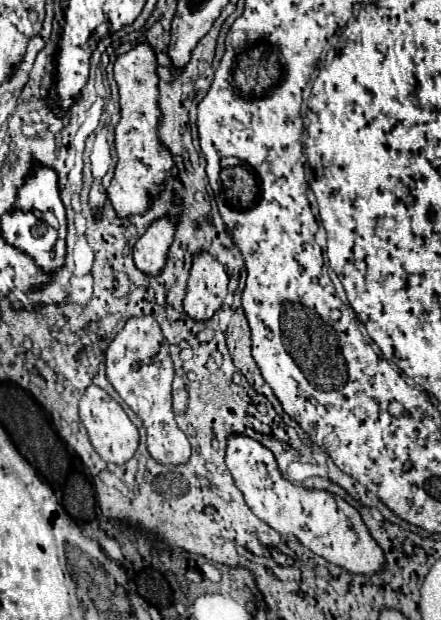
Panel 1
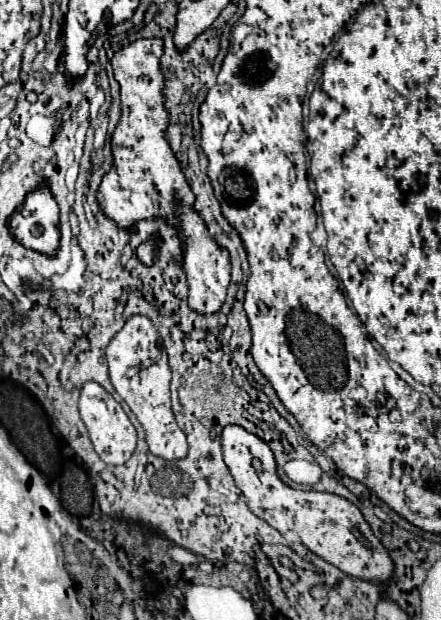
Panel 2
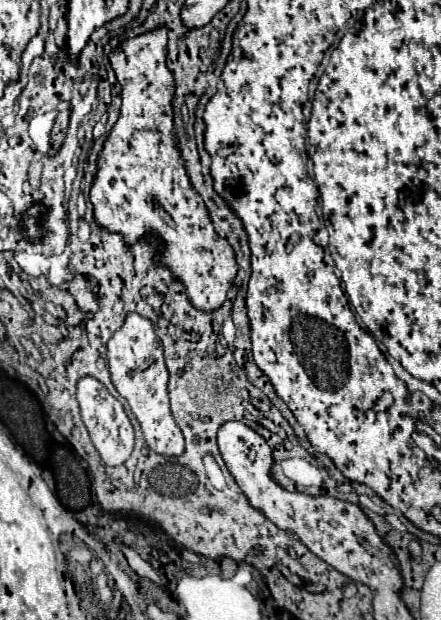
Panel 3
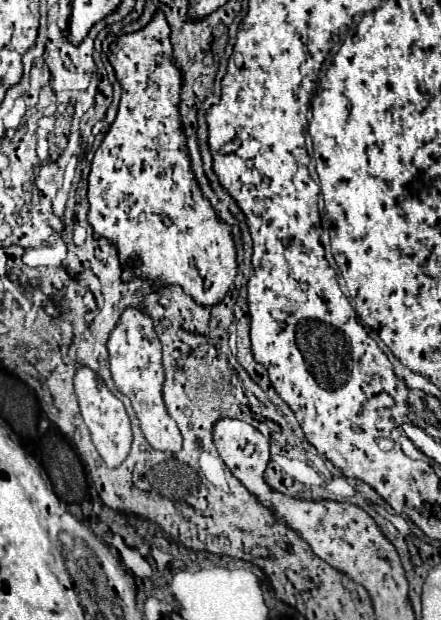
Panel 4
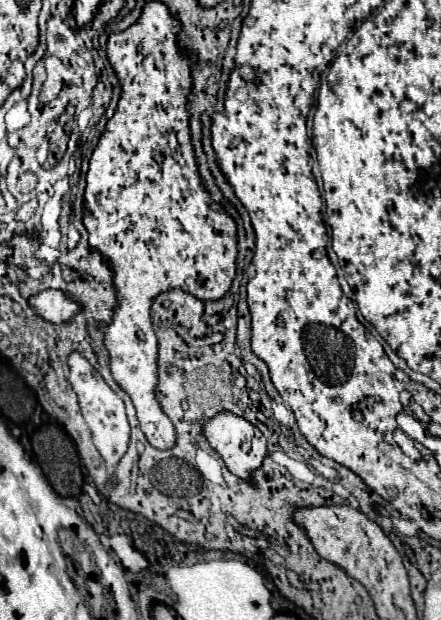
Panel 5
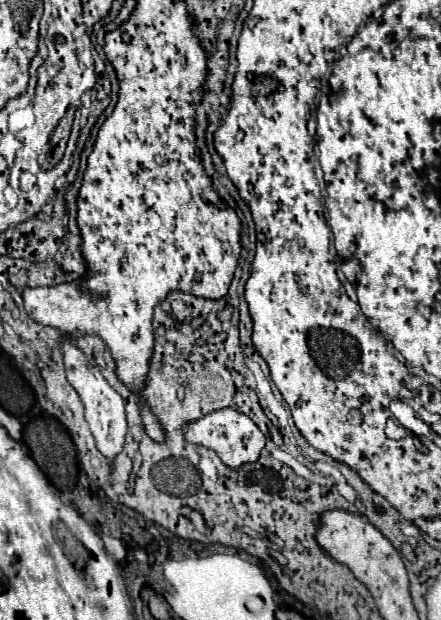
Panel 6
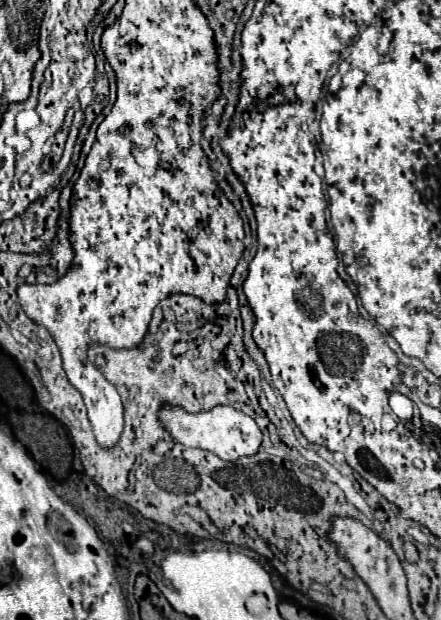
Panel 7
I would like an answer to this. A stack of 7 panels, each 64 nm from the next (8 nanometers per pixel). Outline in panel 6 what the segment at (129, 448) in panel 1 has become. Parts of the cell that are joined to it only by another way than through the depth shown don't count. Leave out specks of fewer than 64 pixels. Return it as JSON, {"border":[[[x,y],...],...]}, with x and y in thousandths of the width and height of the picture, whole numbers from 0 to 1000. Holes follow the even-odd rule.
{"border":[[[154,548],[141,552],[141,566],[145,573],[145,590],[154,616],[168,623],[168,629],[177,632],[186,652],[190,652],[190,668],[195,668],[195,681],[204,687],[204,697],[213,700],[218,710],[218,723],[249,742],[259,742],[277,723],[281,723],[281,710],[286,710],[286,697],[290,697],[290,684],[286,684],[286,668],[281,668],[281,645],[277,639],[236,613],[236,606],[227,603],[227,597],[218,590],[209,590],[190,569],[168,555],[159,555]]]}

